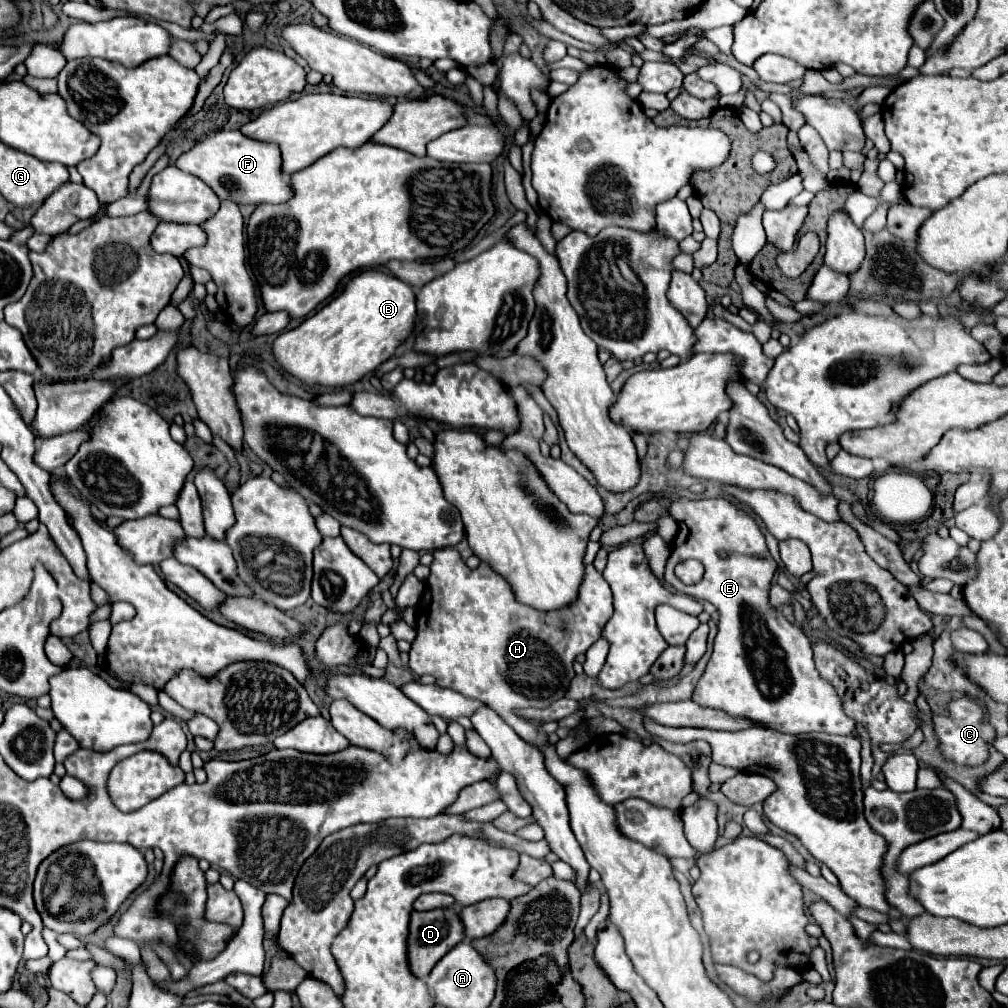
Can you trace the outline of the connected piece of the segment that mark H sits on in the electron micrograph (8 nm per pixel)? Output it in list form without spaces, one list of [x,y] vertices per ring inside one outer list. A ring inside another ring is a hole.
[[[442,548],[434,552],[434,562],[430,566],[430,578],[426,580],[426,590],[416,606],[416,638],[410,650],[410,670],[418,676],[430,674],[442,688],[456,690],[464,696],[478,698],[498,712],[526,742],[546,746],[546,736],[538,732],[538,726],[528,724],[512,714],[514,708],[548,708],[552,702],[564,696],[570,680],[574,678],[572,662],[578,654],[584,654],[600,636],[614,614],[612,590],[604,582],[602,574],[590,564],[580,586],[578,600],[558,612],[540,612],[530,606],[518,604],[504,578],[490,570],[490,566],[480,564],[478,568],[468,568],[466,562],[454,548]]]

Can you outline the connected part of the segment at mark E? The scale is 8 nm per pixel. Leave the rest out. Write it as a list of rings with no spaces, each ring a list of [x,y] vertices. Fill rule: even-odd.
[[[710,498],[710,500],[674,500],[670,504],[670,516],[678,522],[678,534],[672,542],[672,554],[666,562],[666,582],[672,584],[678,592],[688,594],[698,600],[712,602],[720,612],[718,634],[714,640],[714,652],[702,678],[696,684],[692,700],[702,708],[718,708],[726,710],[726,714],[734,714],[734,718],[750,718],[756,726],[778,730],[786,734],[802,734],[802,732],[828,732],[828,734],[850,734],[856,726],[852,718],[842,710],[842,700],[838,698],[834,686],[822,678],[814,664],[814,652],[810,638],[804,634],[800,626],[790,624],[778,610],[768,604],[770,580],[776,570],[776,562],[770,558],[764,534],[758,522],[744,510],[736,508],[726,498]],[[694,558],[704,566],[704,576],[696,584],[684,584],[676,578],[676,564]],[[766,648],[766,656],[762,658],[756,650],[750,656],[750,650]]]

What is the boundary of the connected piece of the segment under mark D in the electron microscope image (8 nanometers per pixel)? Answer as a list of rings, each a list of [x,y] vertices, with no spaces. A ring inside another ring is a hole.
[[[440,908],[440,910],[430,910],[430,912],[412,912],[410,918],[410,934],[408,934],[408,964],[410,972],[418,978],[426,978],[434,964],[450,952],[458,942],[464,940],[462,932],[462,922],[458,918],[458,908]]]

